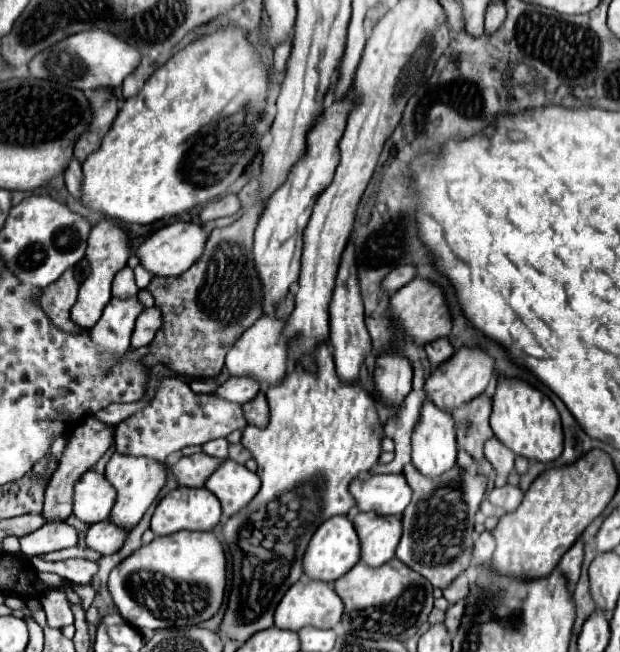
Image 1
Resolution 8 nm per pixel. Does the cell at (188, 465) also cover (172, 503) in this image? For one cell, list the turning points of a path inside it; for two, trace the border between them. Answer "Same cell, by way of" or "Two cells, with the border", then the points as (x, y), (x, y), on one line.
Two cells, with the border (179, 486), (191, 488), (204, 487)

